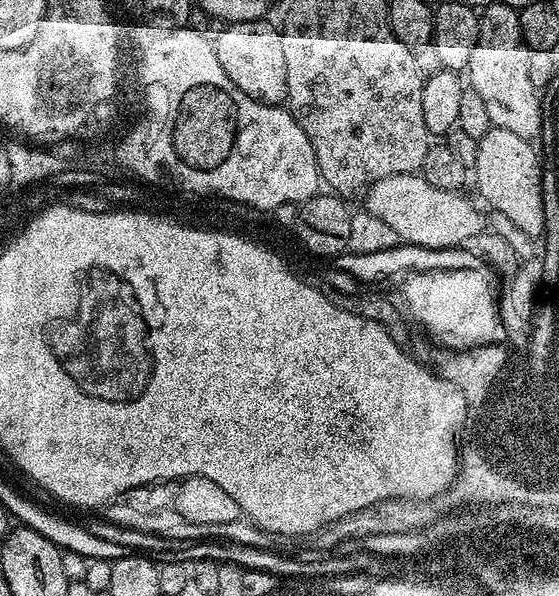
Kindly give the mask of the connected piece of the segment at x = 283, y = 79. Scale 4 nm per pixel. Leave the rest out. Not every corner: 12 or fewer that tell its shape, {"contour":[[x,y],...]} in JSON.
{"contour":[[234,23],[215,36],[223,73],[247,97],[289,98],[281,32]]}

